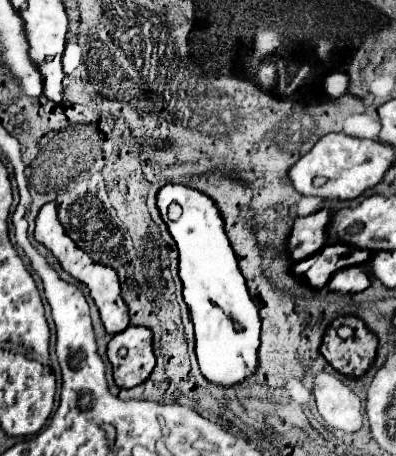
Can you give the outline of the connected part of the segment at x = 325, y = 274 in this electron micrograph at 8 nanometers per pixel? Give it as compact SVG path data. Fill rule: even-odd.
M327 244L319 252L309 256L307 260L295 262L291 266L291 274L295 278L305 276L313 290L321 290L327 286L327 282L331 280L335 272L349 268L349 266L359 266L365 260L369 260L369 256L371 252L359 252L359 248L355 246Z

